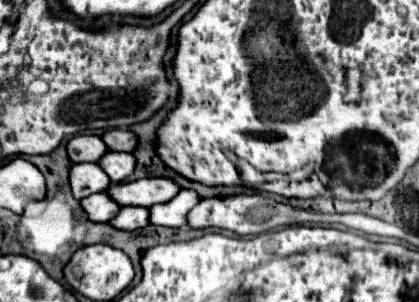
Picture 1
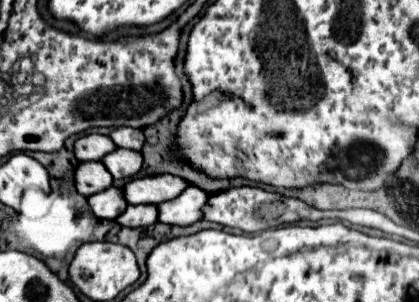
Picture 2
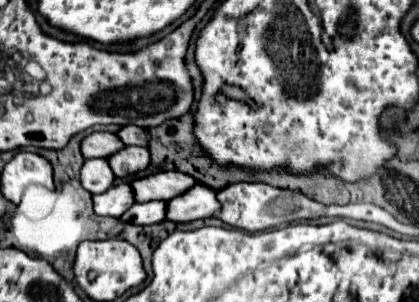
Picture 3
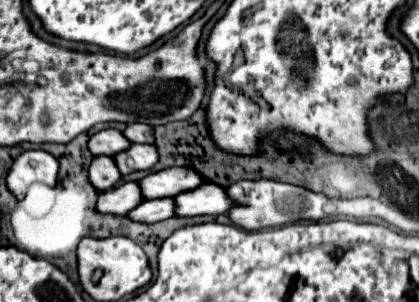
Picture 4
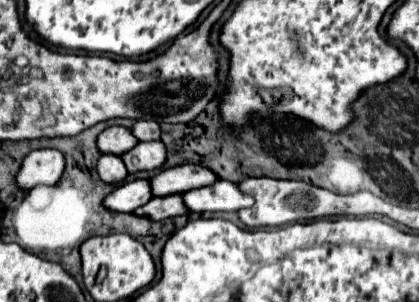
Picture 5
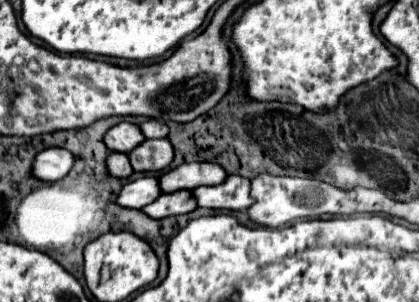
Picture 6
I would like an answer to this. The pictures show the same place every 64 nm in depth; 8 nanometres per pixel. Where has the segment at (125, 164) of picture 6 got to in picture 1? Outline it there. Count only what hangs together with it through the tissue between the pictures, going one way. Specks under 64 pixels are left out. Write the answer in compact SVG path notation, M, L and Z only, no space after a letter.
M74 164L70 168L70 184L74 198L82 200L90 194L104 192L112 182L100 164Z

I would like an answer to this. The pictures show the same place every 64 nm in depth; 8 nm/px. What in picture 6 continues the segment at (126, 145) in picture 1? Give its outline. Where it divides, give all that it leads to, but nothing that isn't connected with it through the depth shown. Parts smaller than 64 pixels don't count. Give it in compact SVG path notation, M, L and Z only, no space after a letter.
M148 120L148 122L140 124L140 128L146 138L168 138L168 134L170 134L170 128L160 120Z

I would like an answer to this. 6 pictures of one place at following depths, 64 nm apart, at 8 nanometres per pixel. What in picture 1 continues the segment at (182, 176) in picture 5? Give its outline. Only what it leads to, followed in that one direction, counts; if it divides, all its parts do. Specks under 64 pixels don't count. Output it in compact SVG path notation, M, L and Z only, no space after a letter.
M144 178L144 180L134 180L134 182L112 184L108 192L120 206L150 208L154 204L172 200L180 192L180 186L170 178Z

